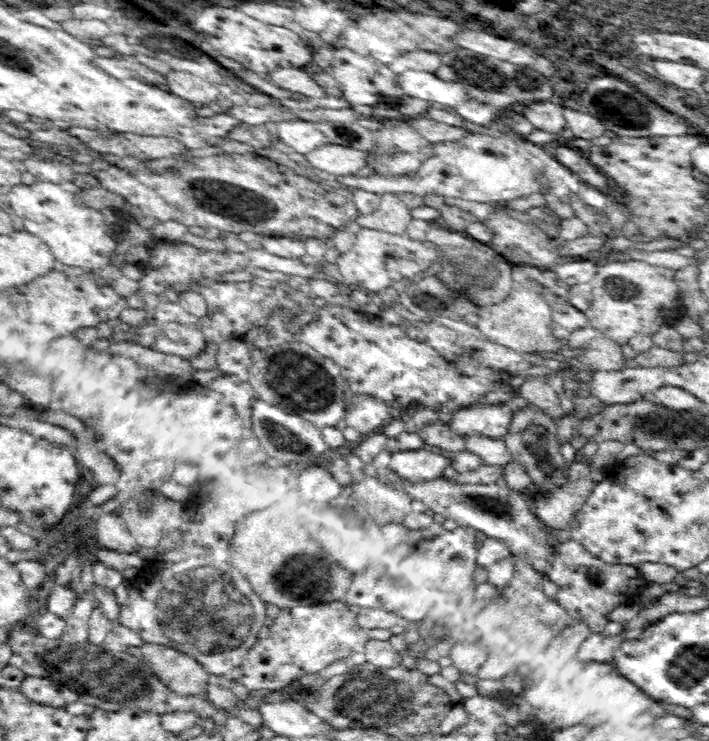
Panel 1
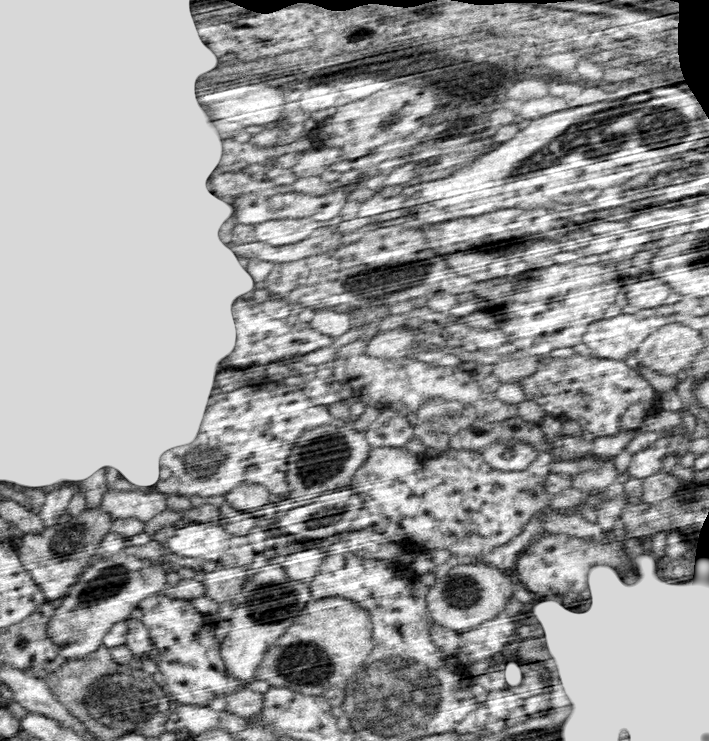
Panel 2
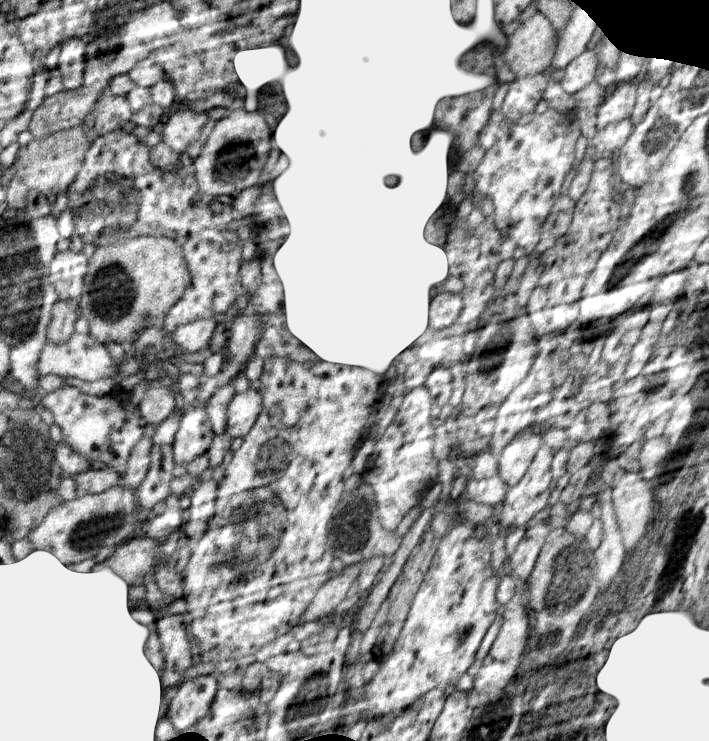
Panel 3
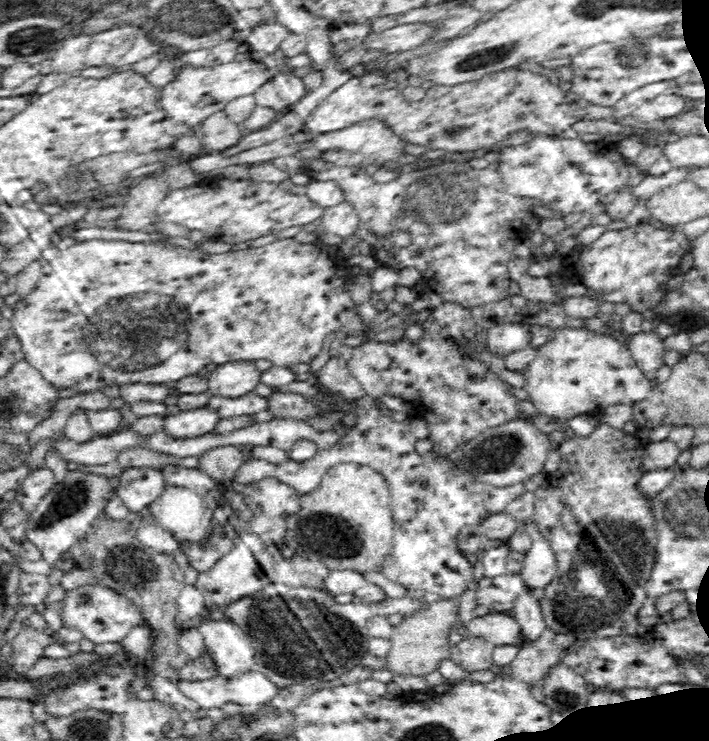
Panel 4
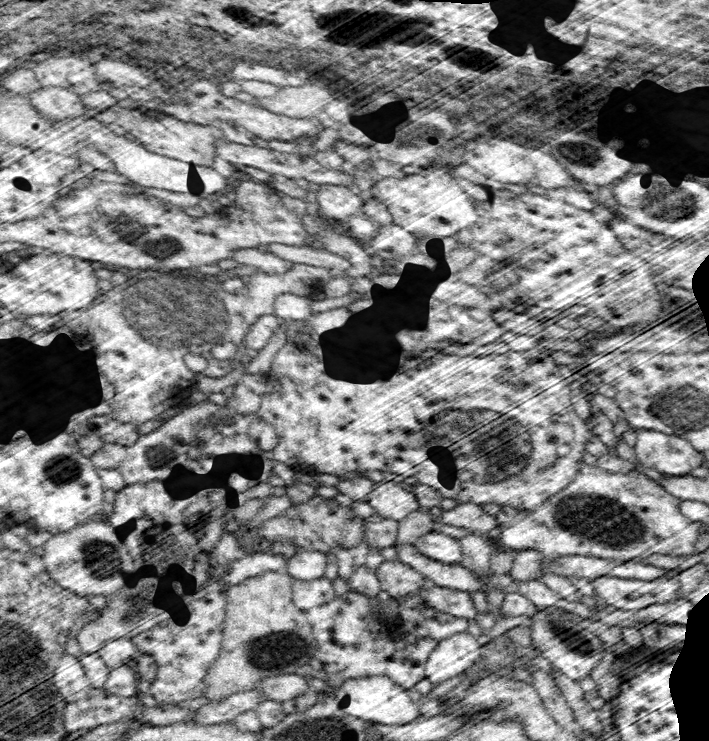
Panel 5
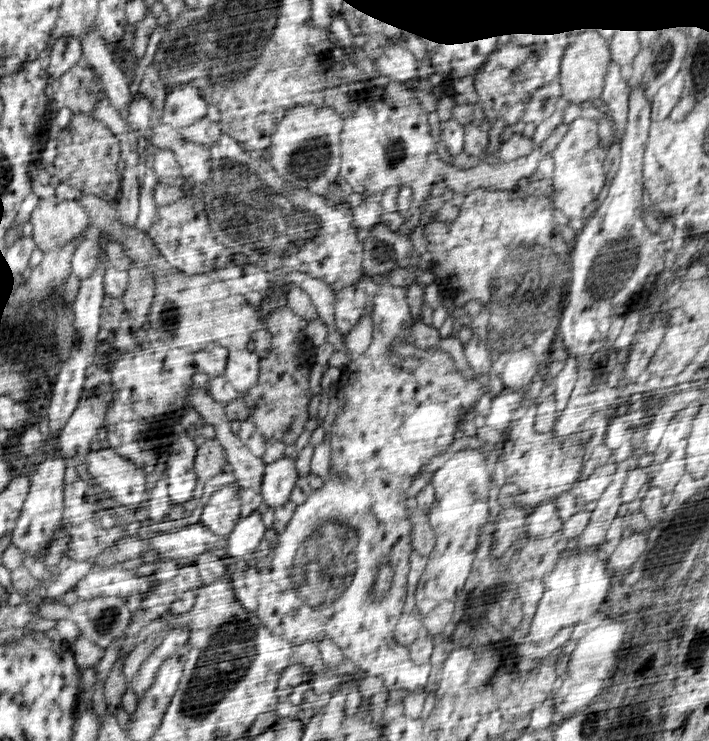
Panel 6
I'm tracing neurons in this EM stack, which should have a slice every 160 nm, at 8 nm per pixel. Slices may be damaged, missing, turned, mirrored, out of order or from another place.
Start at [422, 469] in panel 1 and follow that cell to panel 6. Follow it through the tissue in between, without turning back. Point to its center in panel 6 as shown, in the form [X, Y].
[219, 514]

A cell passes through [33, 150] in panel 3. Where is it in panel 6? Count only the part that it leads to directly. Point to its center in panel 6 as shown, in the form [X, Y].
[55, 221]

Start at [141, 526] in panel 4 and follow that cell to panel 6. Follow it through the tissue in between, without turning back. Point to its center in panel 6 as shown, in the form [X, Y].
[117, 475]

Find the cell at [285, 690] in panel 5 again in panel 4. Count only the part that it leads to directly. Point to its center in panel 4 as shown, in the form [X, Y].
[296, 572]

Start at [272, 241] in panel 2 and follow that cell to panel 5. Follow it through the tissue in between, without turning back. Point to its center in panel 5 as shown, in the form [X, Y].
[335, 203]

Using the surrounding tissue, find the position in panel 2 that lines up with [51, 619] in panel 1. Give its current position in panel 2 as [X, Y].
[549, 711]

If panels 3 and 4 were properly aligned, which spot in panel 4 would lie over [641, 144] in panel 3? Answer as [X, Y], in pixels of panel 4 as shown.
[622, 77]

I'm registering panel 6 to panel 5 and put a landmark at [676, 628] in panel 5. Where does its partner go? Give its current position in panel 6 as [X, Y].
[99, 715]

